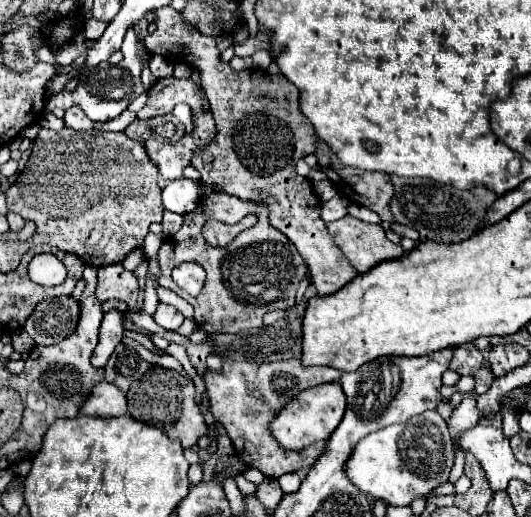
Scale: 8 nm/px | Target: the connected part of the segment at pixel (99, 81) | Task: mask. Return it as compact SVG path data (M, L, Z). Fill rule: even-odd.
M130 28L130 32L126 32L126 36L124 36L122 54L124 54L124 60L120 64L102 62L102 64L82 72L80 84L74 92L48 94L46 96L46 110L54 110L54 108L68 110L70 106L80 106L86 112L86 116L94 122L108 122L108 120L120 116L132 100L136 100L140 94L146 92L146 88L142 86L142 80L140 80L140 72L142 72L142 66L144 66L146 60L140 58L140 54L138 54L134 28Z

